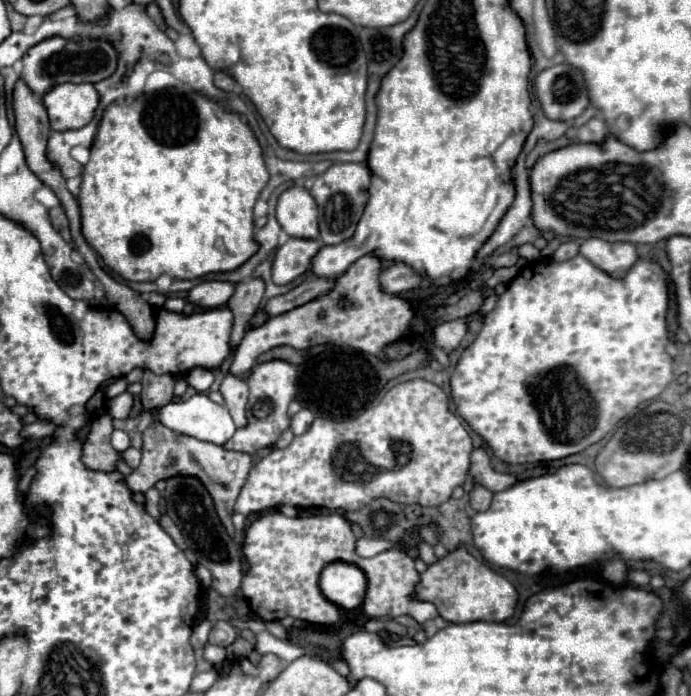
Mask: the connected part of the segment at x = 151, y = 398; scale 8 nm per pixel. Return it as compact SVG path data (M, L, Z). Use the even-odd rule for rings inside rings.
M145 372L143 374L143 392L141 392L141 402L145 410L159 410L163 404L169 404L173 400L173 386L175 380L171 374L153 374Z

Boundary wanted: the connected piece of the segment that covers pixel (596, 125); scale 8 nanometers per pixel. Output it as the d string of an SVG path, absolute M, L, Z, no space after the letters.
M591 118L577 130L577 142L601 146L607 140L607 126L601 118Z

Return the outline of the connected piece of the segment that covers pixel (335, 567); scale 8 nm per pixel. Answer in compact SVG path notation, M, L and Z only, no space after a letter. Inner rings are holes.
M331 562L323 568L319 580L321 592L329 602L341 610L355 610L355 604L365 596L365 574L361 568L349 562Z

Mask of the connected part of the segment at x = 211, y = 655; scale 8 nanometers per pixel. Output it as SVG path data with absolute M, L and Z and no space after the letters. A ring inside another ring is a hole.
M207 644L203 648L203 658L211 664L211 666L217 666L221 664L227 656L225 656L225 648L223 646L213 646L213 644Z

